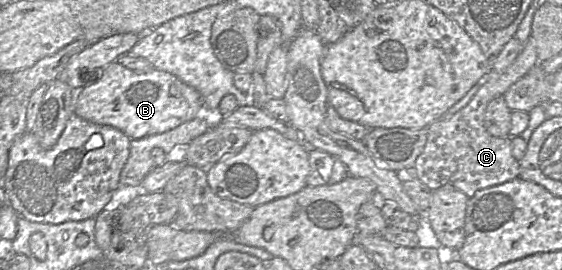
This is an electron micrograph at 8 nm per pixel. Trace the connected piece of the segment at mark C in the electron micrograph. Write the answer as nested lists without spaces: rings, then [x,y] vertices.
[[[531,38],[524,44],[514,63],[504,72],[490,73],[482,79],[482,86],[472,100],[448,120],[438,119],[428,129],[427,142],[415,162],[416,178],[431,191],[450,185],[463,192],[469,199],[482,189],[511,181],[520,176],[520,163],[512,154],[511,137],[491,136],[484,127],[487,105],[538,65],[535,41]]]

